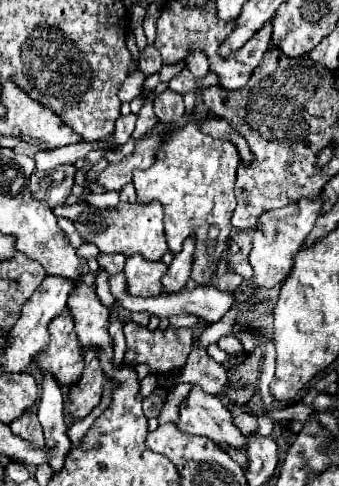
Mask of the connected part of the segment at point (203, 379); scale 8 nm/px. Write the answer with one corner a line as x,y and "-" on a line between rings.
194,349
188,355
188,361
176,379
176,383
190,383
200,385
204,393
218,395
228,389
228,377
220,363
216,363
206,349

